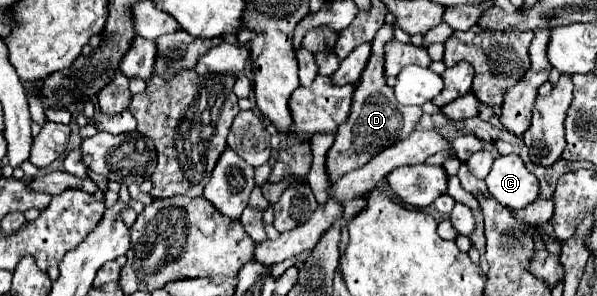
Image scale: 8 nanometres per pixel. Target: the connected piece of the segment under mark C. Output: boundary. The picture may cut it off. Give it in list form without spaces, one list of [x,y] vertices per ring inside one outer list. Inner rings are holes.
[[[517,154],[499,156],[489,176],[485,178],[489,194],[503,206],[511,210],[525,208],[539,194],[537,178],[525,168],[523,160]]]

